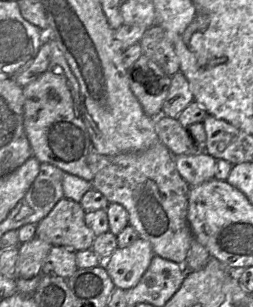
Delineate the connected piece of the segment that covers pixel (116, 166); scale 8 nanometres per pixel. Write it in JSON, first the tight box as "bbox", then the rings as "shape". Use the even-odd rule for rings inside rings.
{"bbox":[87,141,194,265],"shape":[[[160,141],[142,152],[112,156],[91,149],[87,163],[93,172],[92,187],[127,210],[129,224],[150,243],[154,254],[184,265],[194,240],[187,219],[190,185],[180,176],[170,150]]]}

